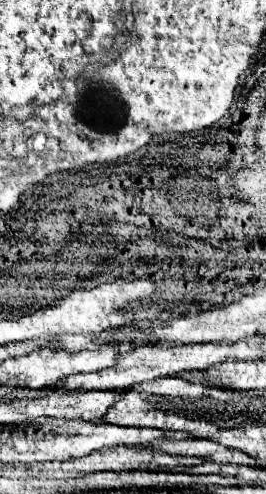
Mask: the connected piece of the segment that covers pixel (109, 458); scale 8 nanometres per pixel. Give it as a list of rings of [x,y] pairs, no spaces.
[[[111,447],[89,453],[87,457],[69,461],[73,469],[79,469],[79,475],[87,475],[93,471],[125,471],[125,469],[143,469],[143,471],[159,471],[173,469],[177,465],[197,465],[203,459],[185,459],[173,457],[157,451],[141,451],[131,447]]]

